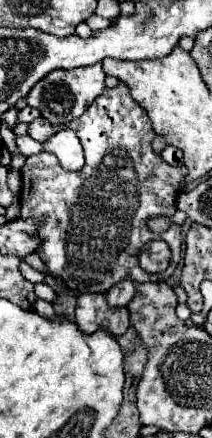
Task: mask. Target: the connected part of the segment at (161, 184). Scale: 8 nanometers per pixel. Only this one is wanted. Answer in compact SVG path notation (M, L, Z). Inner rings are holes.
M121 82L115 88L105 88L103 94L67 128L77 132L77 138L85 152L85 166L77 172L69 172L59 166L57 156L51 152L39 152L29 156L25 166L21 168L21 218L37 218L41 220L39 236L41 246L37 254L47 264L49 272L65 282L67 288L77 294L105 294L117 282L129 278L131 282L151 282L147 272L143 272L137 264L137 254L143 244L161 238L169 244L173 256L167 272L159 276L151 276L153 280L167 280L181 260L181 228L171 224L163 234L153 234L147 228L147 222L157 216L173 216L175 200L183 188L187 168L185 166L169 166L161 156L153 154L151 140L155 138L151 130L151 122L145 110L131 98L129 88Z

